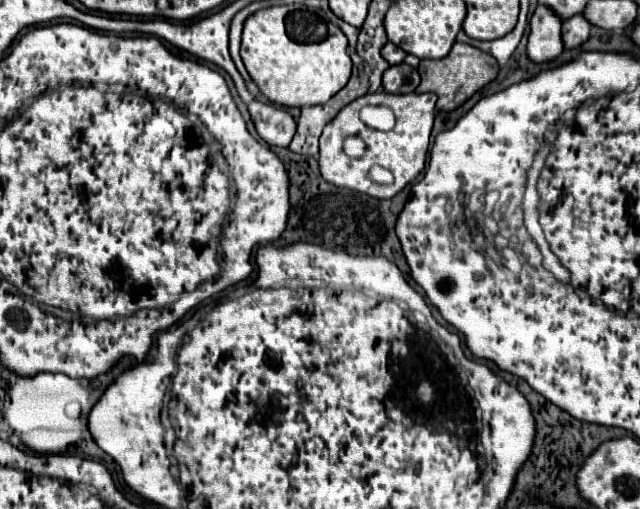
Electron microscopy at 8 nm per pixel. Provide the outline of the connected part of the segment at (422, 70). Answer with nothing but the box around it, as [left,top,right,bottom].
[415,43,499,111]

